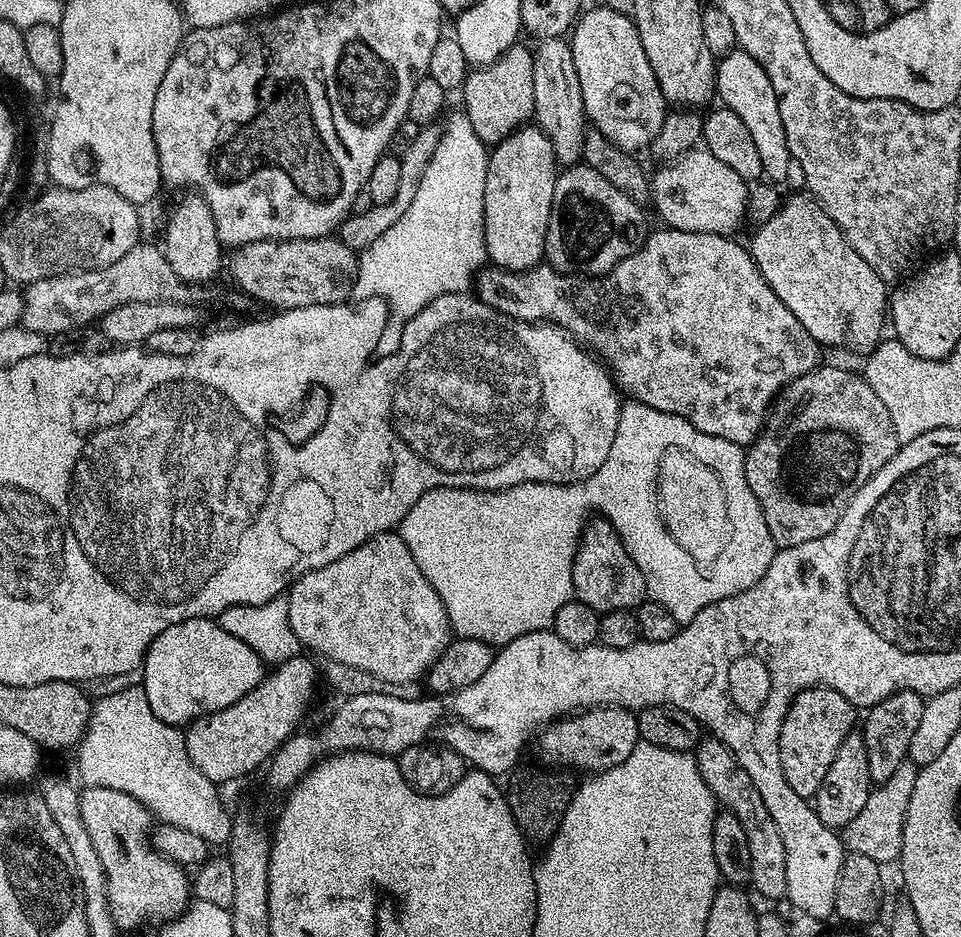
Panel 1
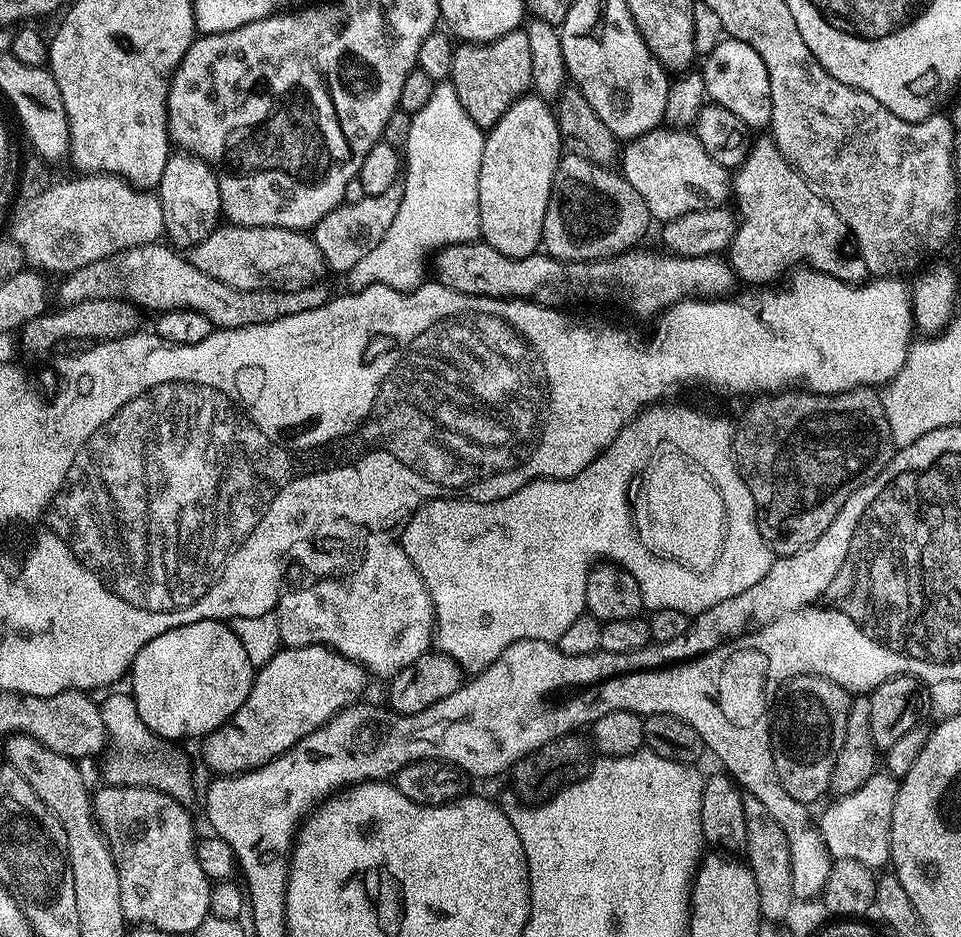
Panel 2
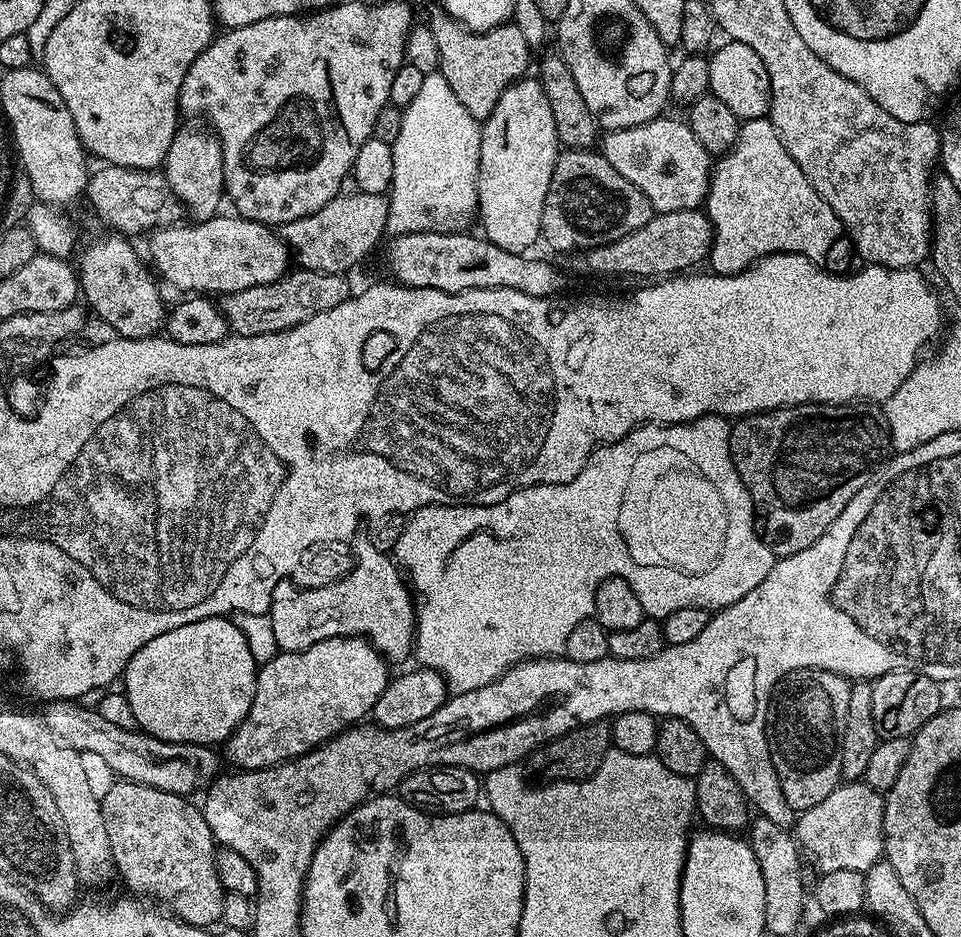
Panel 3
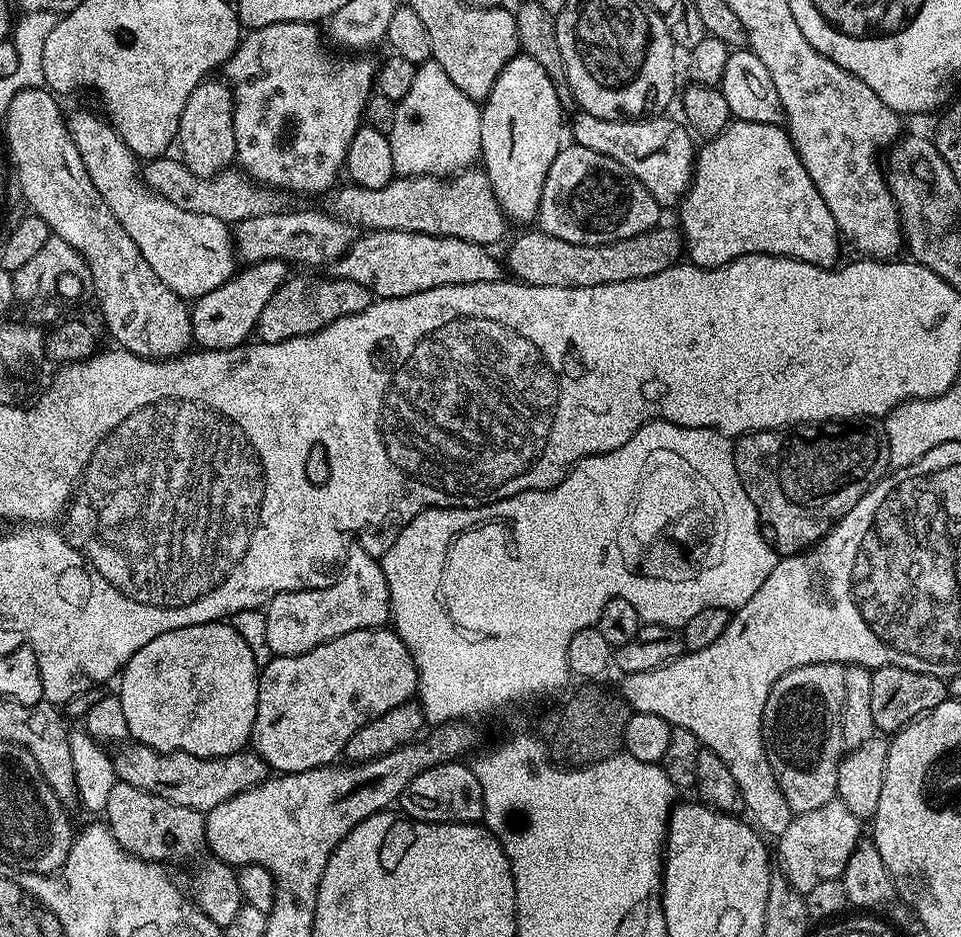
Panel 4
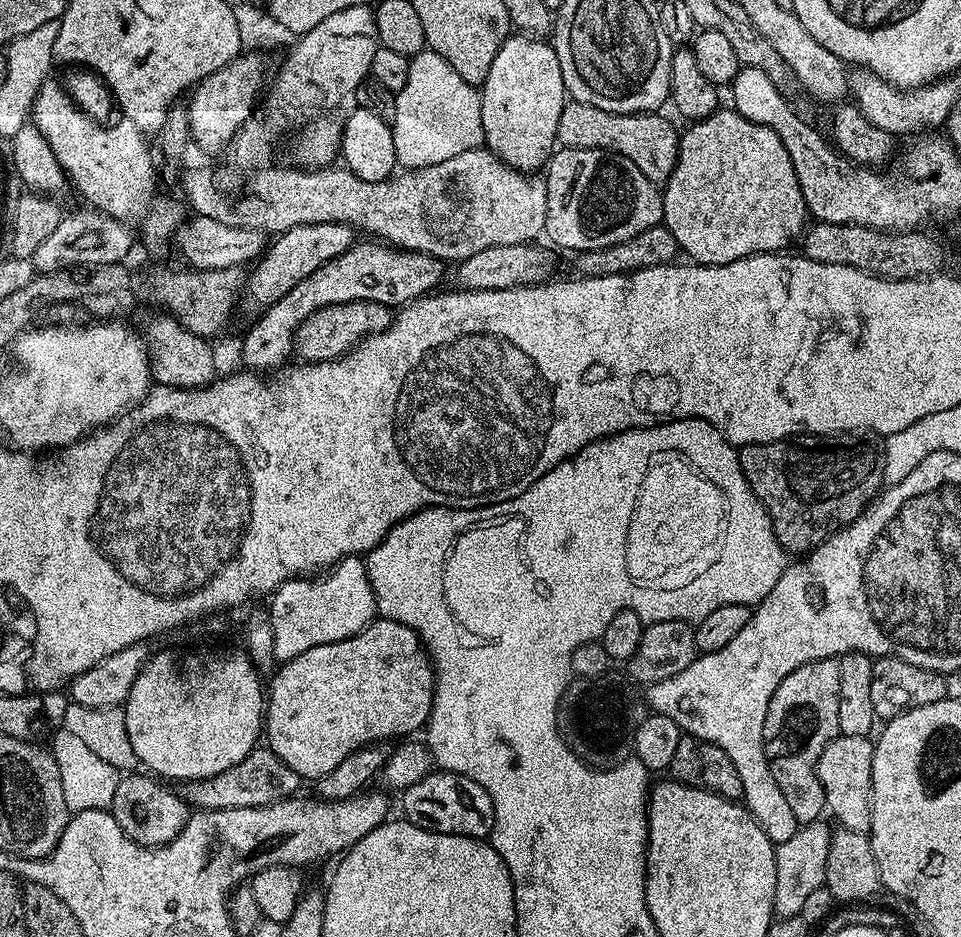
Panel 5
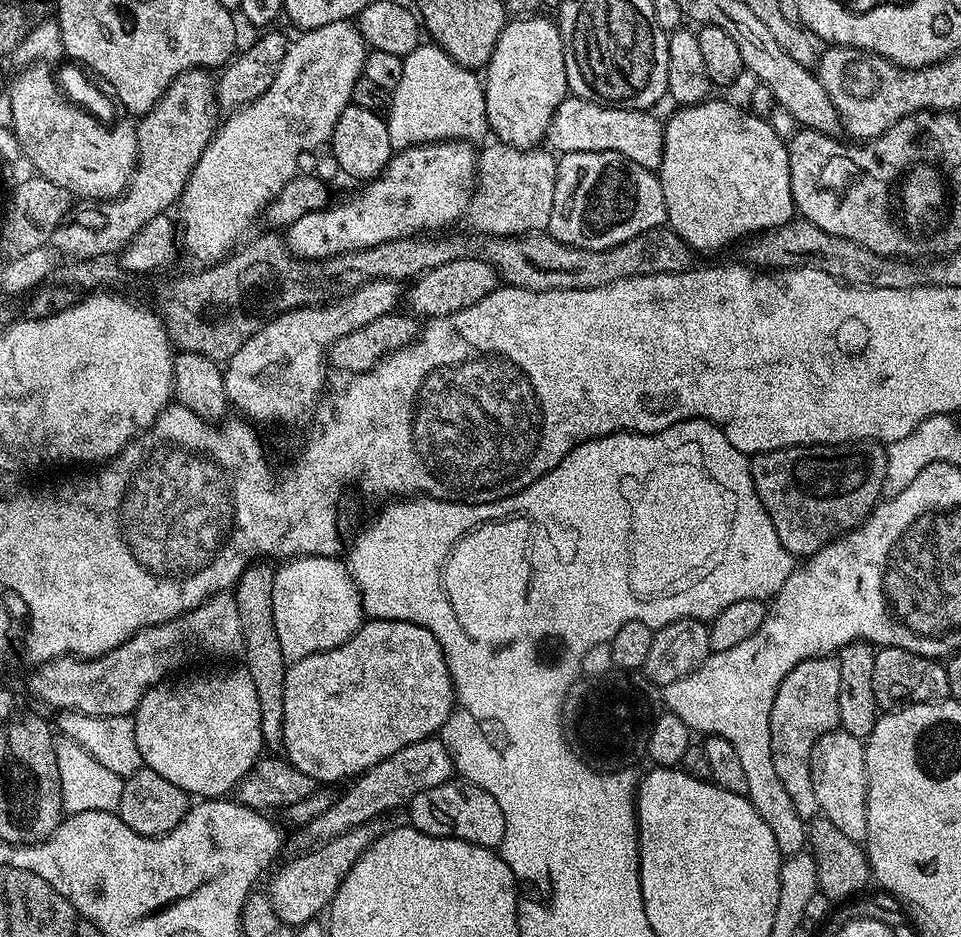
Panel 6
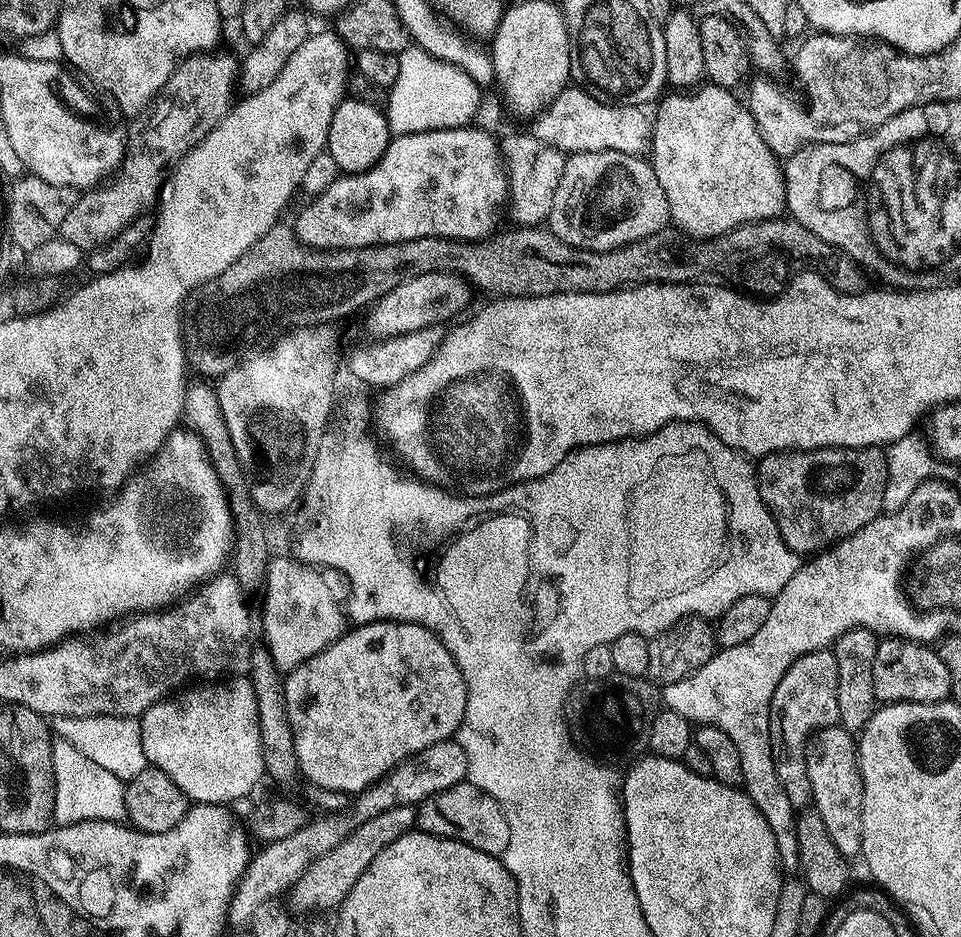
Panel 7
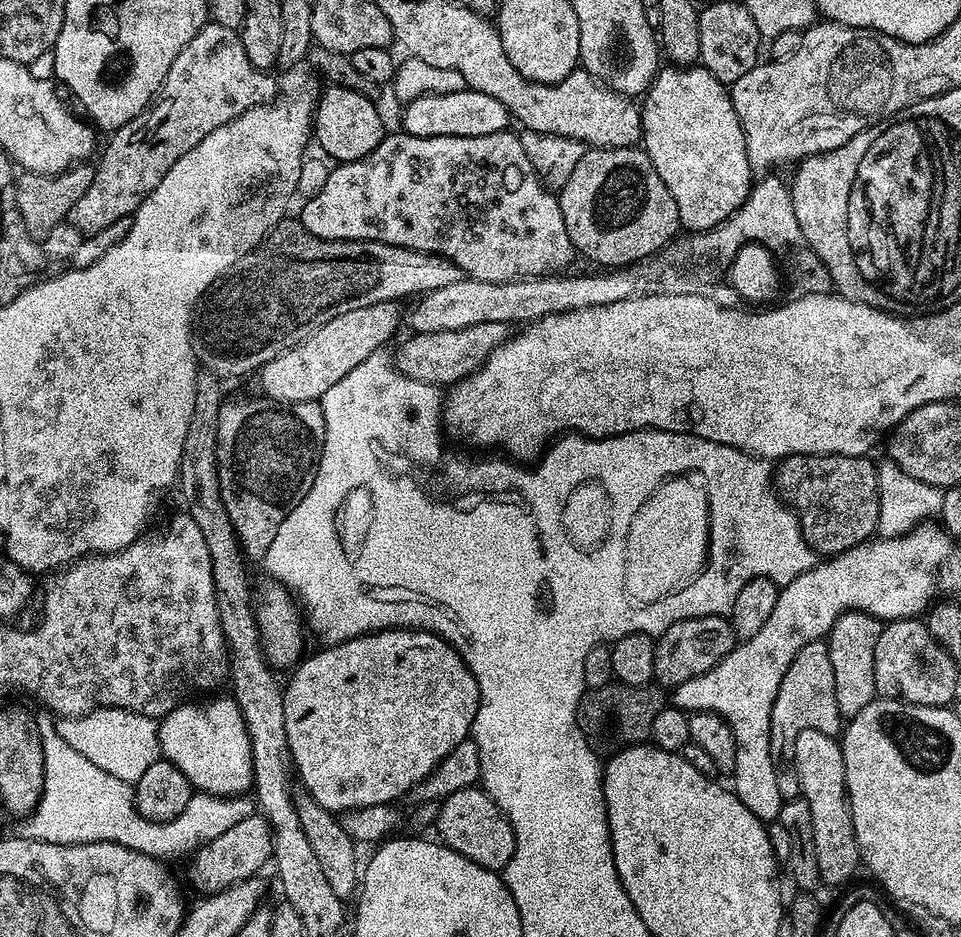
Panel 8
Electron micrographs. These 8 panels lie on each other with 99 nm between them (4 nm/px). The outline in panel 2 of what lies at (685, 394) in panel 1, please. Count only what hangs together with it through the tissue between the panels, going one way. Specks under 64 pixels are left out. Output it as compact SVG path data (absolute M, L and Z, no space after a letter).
M483 242L470 244L452 244L443 248L435 257L435 279L445 284L450 290L458 290L471 296L489 296L495 300L511 298L513 300L531 300L533 304L543 304L545 308L560 308L572 300L572 292L578 299L604 300L609 296L612 300L624 304L628 312L636 316L659 317L665 309L679 304L689 298L724 298L729 295L734 281L731 263L719 255L710 256L680 256L660 252L640 252L633 250L621 252L615 258L607 260L555 260L547 254L533 254L526 258L511 260L506 254L498 254L494 246Z

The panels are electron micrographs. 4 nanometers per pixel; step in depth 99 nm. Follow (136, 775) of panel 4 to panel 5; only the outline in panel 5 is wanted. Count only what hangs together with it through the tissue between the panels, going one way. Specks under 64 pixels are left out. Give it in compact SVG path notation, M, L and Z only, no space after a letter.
M267 746L253 748L238 766L230 766L230 770L222 770L222 774L214 774L214 778L205 780L190 780L179 785L178 791L189 806L196 810L234 810L235 808L257 808L286 800L289 796L301 791L302 777L278 754L274 754Z

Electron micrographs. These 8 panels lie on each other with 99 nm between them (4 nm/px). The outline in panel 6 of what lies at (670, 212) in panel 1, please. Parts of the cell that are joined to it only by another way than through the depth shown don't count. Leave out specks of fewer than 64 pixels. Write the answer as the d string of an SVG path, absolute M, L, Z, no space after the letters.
M569 94L554 110L546 144L556 154L617 152L630 158L630 162L638 162L638 166L656 170L664 154L664 124L656 121L652 114L638 108L608 108Z

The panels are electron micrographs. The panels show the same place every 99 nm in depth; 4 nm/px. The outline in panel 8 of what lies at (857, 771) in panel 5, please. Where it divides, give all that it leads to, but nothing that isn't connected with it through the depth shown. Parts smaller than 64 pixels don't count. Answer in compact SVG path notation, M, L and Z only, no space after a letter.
M802 730L792 743L791 763L800 783L800 796L810 806L814 854L821 881L825 885L847 885L847 880L855 874L856 867L861 867L862 861L848 805L846 762L842 758L840 740L836 736L827 736L822 730Z

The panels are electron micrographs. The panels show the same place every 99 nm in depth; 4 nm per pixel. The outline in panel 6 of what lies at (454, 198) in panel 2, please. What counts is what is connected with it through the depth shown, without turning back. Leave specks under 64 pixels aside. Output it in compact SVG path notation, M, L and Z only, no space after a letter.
M421 42L409 56L404 57L402 82L390 92L390 107L386 113L388 133L393 149L410 148L414 144L438 144L441 142L477 142L489 135L486 98L481 77L471 68L458 66L435 43Z

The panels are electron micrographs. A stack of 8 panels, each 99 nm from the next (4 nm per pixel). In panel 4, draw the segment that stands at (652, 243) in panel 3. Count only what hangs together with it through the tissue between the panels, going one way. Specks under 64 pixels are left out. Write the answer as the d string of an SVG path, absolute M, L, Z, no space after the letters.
M657 226L634 238L622 238L609 244L575 244L562 242L539 230L524 230L508 248L506 268L521 284L534 286L606 286L610 282L630 282L634 278L650 278L681 263L685 251L683 235L675 227Z

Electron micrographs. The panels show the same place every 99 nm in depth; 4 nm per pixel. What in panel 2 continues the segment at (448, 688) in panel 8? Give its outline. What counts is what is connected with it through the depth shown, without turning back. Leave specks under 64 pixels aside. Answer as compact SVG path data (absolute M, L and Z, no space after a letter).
M302 644L298 648L281 647L279 652L266 662L264 668L255 673L252 689L242 702L238 711L233 712L226 723L219 724L213 732L203 737L204 764L210 771L216 772L217 777L238 776L241 772L252 772L269 764L274 758L278 758L290 746L294 746L306 734L318 730L336 713L349 704L355 704L361 699L364 692L365 669L361 668L354 660L348 660L338 652L322 644Z

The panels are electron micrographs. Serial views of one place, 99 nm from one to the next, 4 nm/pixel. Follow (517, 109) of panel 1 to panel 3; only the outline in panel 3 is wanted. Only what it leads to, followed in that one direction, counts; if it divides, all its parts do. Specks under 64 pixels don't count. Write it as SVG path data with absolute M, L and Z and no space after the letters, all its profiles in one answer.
M439 6L433 8L432 17L427 17L426 23L430 30L434 30L434 38L438 42L438 58L440 59L438 74L446 78L446 82L450 82L450 90L454 90L458 102L466 106L466 114L470 114L477 122L483 122L492 113L494 106L498 106L498 100L502 98L506 89L527 73L524 71L528 68L530 49L525 35L513 22L499 24L498 27L491 28L489 32L470 32L464 25L448 15L443 8Z

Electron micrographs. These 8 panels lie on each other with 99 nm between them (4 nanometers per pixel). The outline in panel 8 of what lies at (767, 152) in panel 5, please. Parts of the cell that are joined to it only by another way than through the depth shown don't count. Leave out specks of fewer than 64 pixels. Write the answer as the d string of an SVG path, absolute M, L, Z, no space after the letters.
M702 66L661 67L657 71L656 77L652 79L652 83L649 84L647 92L643 93L642 96L640 131L642 133L643 151L648 153L654 170L658 170L658 178L662 178L662 182L666 182L666 190L670 190L670 194L674 198L674 206L678 206L678 218L680 219L681 229L693 233L705 232L711 228L716 228L730 214L734 214L734 210L738 210L742 206L742 202L746 202L746 198L751 192L754 183L754 173L746 154L746 138L744 137L742 126L738 122L738 114L734 114L734 102L732 101L731 91L721 80L714 78L714 74L710 74L710 70L706 70Z

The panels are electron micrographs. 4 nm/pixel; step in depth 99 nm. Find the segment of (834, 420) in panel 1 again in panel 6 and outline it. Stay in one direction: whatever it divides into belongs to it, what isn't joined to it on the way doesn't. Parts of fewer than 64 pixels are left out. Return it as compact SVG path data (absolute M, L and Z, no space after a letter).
M853 442L851 444L803 444L797 448L779 448L769 452L758 452L751 457L752 481L754 490L762 502L762 506L768 512L770 522L774 522L774 530L778 530L778 542L786 546L786 550L794 558L807 558L813 556L818 550L822 550L834 539L844 535L845 532L859 528L864 520L876 507L884 490L884 471L886 470L886 458L884 457L885 445L879 442Z

